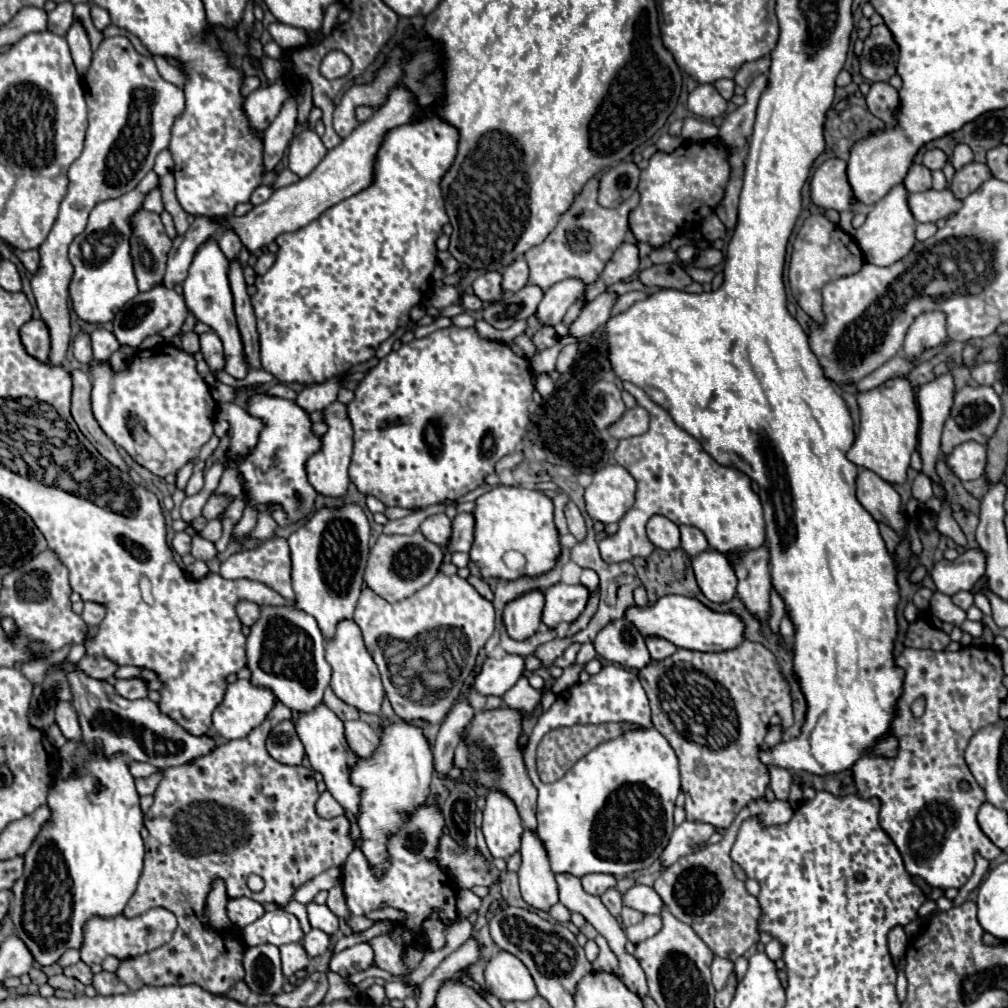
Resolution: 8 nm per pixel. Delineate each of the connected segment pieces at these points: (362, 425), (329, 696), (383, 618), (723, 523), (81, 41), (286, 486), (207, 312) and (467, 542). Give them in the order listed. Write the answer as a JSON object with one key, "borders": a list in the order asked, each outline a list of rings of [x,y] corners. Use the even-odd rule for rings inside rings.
{"borders":[[[[450,326],[450,328],[432,332],[430,336],[422,338],[422,340],[414,338],[412,342],[402,344],[400,350],[390,352],[386,358],[382,358],[380,364],[376,368],[372,368],[366,374],[366,378],[358,384],[358,388],[354,390],[356,398],[348,404],[348,416],[350,416],[352,428],[354,428],[354,454],[352,454],[352,462],[350,462],[350,480],[358,486],[360,492],[364,492],[366,496],[368,494],[376,496],[386,506],[426,508],[430,504],[444,502],[446,498],[458,500],[460,496],[478,488],[480,484],[484,484],[484,478],[494,472],[494,464],[502,456],[514,452],[516,446],[522,442],[522,436],[524,436],[528,420],[530,420],[528,404],[532,402],[532,392],[534,392],[534,386],[530,382],[530,362],[526,358],[514,354],[504,342],[492,342],[492,340],[480,338],[474,328]]],[[[330,688],[324,690],[324,700],[322,700],[340,720],[358,720],[358,710],[346,702],[342,702]]],[[[438,572],[430,584],[426,584],[410,598],[396,604],[388,604],[386,600],[380,600],[380,596],[376,596],[370,588],[364,588],[356,604],[354,620],[362,628],[366,648],[372,654],[374,662],[378,664],[382,684],[394,712],[404,720],[412,722],[426,720],[430,724],[436,724],[444,720],[444,716],[460,696],[460,690],[464,688],[466,680],[474,670],[480,648],[494,632],[494,606],[490,600],[482,598],[464,578],[446,576]],[[434,630],[438,632],[438,640],[442,644],[442,676],[436,676],[440,684],[436,684],[436,680],[410,680],[410,678],[404,678],[404,682],[392,680],[388,662],[382,654],[382,648],[378,646],[378,640],[390,636],[396,640],[412,642],[420,634],[428,634]]],[[[624,382],[624,390],[628,390],[638,406],[650,414],[650,428],[640,436],[620,440],[614,452],[614,460],[638,482],[638,490],[634,506],[618,522],[618,532],[598,542],[602,560],[614,564],[649,556],[654,546],[647,538],[646,522],[654,514],[662,514],[678,526],[688,524],[700,528],[708,538],[708,544],[722,554],[764,544],[762,504],[752,490],[750,478],[742,470],[720,466],[708,452],[704,452],[702,444],[678,428],[668,412],[654,404],[642,388]]],[[[74,20],[74,24],[68,28],[66,32],[66,42],[70,46],[70,54],[74,60],[74,66],[78,70],[78,76],[82,78],[90,66],[90,58],[92,58],[92,50],[90,50],[90,42],[88,42],[88,34],[84,30],[84,26]]],[[[256,392],[248,398],[246,410],[252,416],[262,418],[266,426],[252,454],[244,456],[242,460],[228,462],[228,464],[236,464],[236,468],[240,468],[240,476],[244,480],[244,492],[248,494],[248,506],[246,506],[244,516],[234,528],[234,536],[242,542],[244,548],[254,548],[260,542],[250,540],[248,534],[256,526],[256,514],[258,514],[258,510],[254,508],[256,504],[280,502],[290,522],[296,522],[310,514],[314,498],[316,498],[316,490],[308,484],[304,476],[304,460],[308,460],[308,456],[312,456],[316,448],[320,448],[320,438],[312,434],[308,414],[300,406],[296,406],[296,402],[292,400],[280,400],[280,398],[264,396]]],[[[208,238],[194,254],[188,278],[184,280],[184,300],[190,308],[190,312],[204,324],[208,324],[222,340],[224,350],[226,350],[226,372],[232,374],[234,378],[244,378],[248,372],[248,364],[244,360],[244,350],[242,350],[242,340],[240,332],[236,326],[236,316],[234,316],[234,306],[232,306],[232,292],[230,292],[230,282],[228,282],[228,268],[230,262],[222,254],[218,242],[214,238]]],[[[458,514],[452,520],[452,536],[446,544],[448,552],[468,552],[472,546],[472,514]]]]}

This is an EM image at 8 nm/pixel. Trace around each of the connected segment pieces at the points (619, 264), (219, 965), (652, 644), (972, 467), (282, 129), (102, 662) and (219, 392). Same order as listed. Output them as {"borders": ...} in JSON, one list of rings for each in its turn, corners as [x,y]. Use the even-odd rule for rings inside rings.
{"borders":[[[[624,242],[612,256],[612,260],[608,262],[608,266],[604,268],[600,280],[596,280],[596,284],[586,286],[586,296],[588,300],[594,300],[598,294],[602,294],[606,290],[606,286],[618,282],[618,280],[626,280],[630,278],[636,270],[638,270],[638,246]]],[[[276,702],[266,720],[260,726],[256,726],[248,736],[220,744],[216,752],[212,752],[212,756],[202,756],[192,764],[182,764],[164,770],[164,778],[154,792],[154,804],[146,812],[144,822],[150,832],[150,836],[144,840],[144,870],[134,896],[124,908],[124,916],[140,916],[150,908],[162,906],[176,914],[178,930],[174,932],[172,940],[164,946],[142,956],[122,960],[122,966],[118,968],[116,976],[130,990],[138,990],[144,984],[198,984],[200,988],[212,994],[228,992],[232,984],[244,978],[244,970],[240,964],[244,944],[234,930],[216,932],[210,928],[208,918],[204,916],[204,900],[208,896],[210,880],[222,878],[226,882],[228,898],[248,896],[256,902],[276,902],[284,906],[300,884],[312,880],[326,868],[342,866],[348,854],[352,852],[354,840],[350,836],[350,820],[346,816],[324,820],[314,810],[314,804],[320,794],[316,790],[312,770],[304,766],[280,764],[272,760],[272,756],[268,756],[266,752],[266,732],[270,732],[276,724],[280,724],[286,718],[292,718],[292,710],[286,704]],[[250,874],[258,874],[264,880],[264,888],[260,892],[252,892],[248,888],[246,882]]],[[[648,636],[646,646],[648,646],[648,652],[654,660],[664,660],[664,658],[672,656],[678,650],[672,642],[668,642],[664,638],[658,638],[658,636]]],[[[964,442],[960,446],[956,446],[948,456],[946,456],[946,464],[950,466],[950,470],[962,480],[976,480],[980,476],[984,476],[984,468],[986,468],[986,452],[984,446],[978,442]]],[[[288,98],[284,102],[284,108],[276,116],[276,120],[264,130],[262,140],[264,140],[264,166],[266,170],[274,170],[276,164],[282,160],[290,140],[294,138],[294,128],[296,128],[296,118],[298,118],[298,104],[294,98]]],[[[84,656],[80,660],[80,668],[84,668],[84,672],[88,672],[90,676],[96,676],[100,680],[112,680],[114,672],[118,670],[118,664],[114,664],[112,660],[104,658],[104,656]]],[[[220,382],[218,383],[219,384],[211,389],[211,394],[214,400],[216,400],[218,404],[222,404],[223,402],[231,402],[237,394],[235,388]]]]}

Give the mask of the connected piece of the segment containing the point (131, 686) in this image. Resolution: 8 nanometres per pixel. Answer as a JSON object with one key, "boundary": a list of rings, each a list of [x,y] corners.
{"boundary":[[[128,678],[128,680],[116,680],[116,690],[122,696],[128,696],[130,700],[136,698],[146,698],[148,694],[148,684],[142,678]]]}

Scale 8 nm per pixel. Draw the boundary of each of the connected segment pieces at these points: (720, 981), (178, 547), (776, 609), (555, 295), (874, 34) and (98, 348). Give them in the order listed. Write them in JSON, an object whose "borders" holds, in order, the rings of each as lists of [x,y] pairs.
{"borders":[[[[714,958],[712,964],[710,964],[710,970],[712,970],[712,984],[716,990],[724,988],[730,972],[732,972],[734,964],[730,960],[720,960],[720,958]]],[[[178,532],[178,534],[174,536],[174,540],[172,540],[172,548],[174,548],[180,556],[184,556],[184,554],[190,552],[190,542],[192,542],[192,538],[190,538],[186,532]]],[[[772,590],[770,592],[770,618],[767,622],[770,631],[773,634],[779,632],[779,625],[784,617],[784,600],[782,600],[782,596],[776,592],[776,590]]],[[[562,280],[554,284],[548,292],[544,292],[542,302],[538,304],[536,318],[542,326],[556,326],[562,322],[570,304],[584,292],[584,284],[580,280]]],[[[886,24],[874,26],[864,40],[864,52],[860,56],[862,76],[870,82],[888,82],[896,74],[898,44]]],[[[98,326],[92,332],[92,348],[94,348],[94,358],[96,360],[108,360],[120,348],[120,344],[110,330]]]]}

